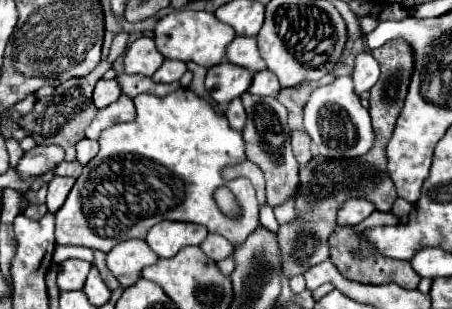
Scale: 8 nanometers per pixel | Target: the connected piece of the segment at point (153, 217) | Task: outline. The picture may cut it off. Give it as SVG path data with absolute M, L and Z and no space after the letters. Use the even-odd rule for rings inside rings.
M179 88L173 94L163 98L153 94L141 94L135 98L137 116L131 122L115 124L107 128L101 138L99 154L83 166L81 176L77 178L73 190L69 192L63 208L55 214L55 242L59 246L87 246L93 250L109 252L115 244L129 238L145 238L151 226L161 220L185 220L207 226L209 232L225 236L231 244L243 242L247 234L259 224L259 204L255 188L249 178L225 180L221 176L223 168L229 164L245 162L245 144L241 132L233 130L227 124L227 118L217 114L203 98L193 94L189 88ZM219 186L229 186L243 208L239 220L231 220L219 212L213 192Z

